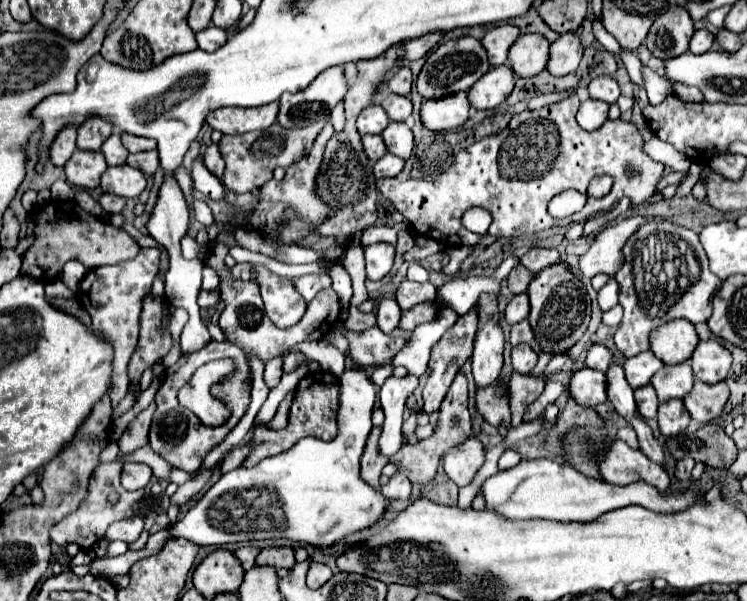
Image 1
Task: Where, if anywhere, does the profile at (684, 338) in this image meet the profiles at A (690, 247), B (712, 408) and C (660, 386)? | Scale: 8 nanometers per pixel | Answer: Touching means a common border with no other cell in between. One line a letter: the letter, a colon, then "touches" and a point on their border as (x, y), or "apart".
A: touches (666, 322)
B: apart
C: touches (675, 364)

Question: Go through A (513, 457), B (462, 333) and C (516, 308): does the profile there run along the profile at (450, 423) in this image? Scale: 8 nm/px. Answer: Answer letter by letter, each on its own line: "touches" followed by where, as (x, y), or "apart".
A: apart
B: touches (447, 391)
C: apart

